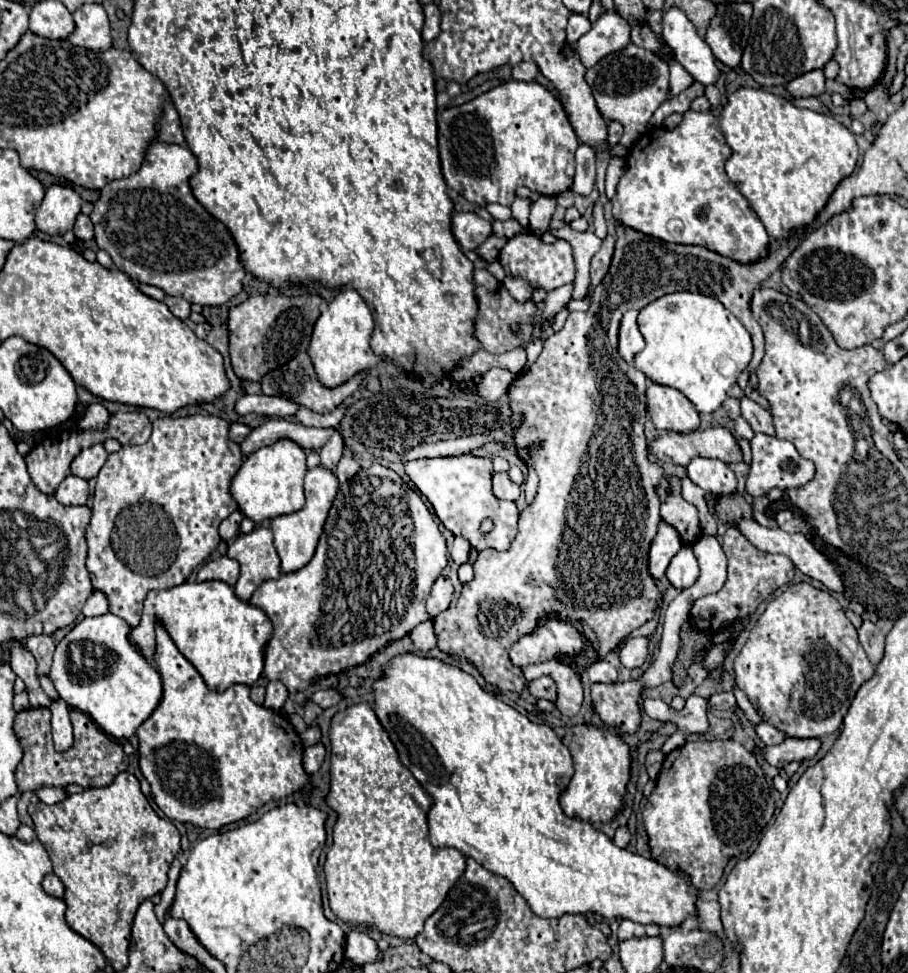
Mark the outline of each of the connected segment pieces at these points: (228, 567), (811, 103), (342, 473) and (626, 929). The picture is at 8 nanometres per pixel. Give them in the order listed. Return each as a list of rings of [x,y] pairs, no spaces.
[[[221,555],[217,559],[207,561],[205,565],[199,567],[197,581],[211,581],[211,579],[225,581],[227,585],[233,587],[239,579],[239,563],[235,559],[229,559],[227,555]]]
[[[807,97],[807,99],[791,99],[791,103],[795,103],[795,107],[807,107],[807,109],[813,109],[813,111],[819,111],[819,113],[827,113],[827,107],[815,99],[815,97]]]
[[[343,457],[341,461],[339,461],[339,465],[337,465],[337,479],[339,479],[339,483],[345,483],[347,479],[351,479],[355,473],[359,473],[359,469],[361,469],[361,465],[353,459],[353,457]]]
[[[623,919],[619,923],[619,941],[631,939],[631,937],[647,937],[647,935],[659,935],[659,927],[657,925],[641,925],[629,919]]]

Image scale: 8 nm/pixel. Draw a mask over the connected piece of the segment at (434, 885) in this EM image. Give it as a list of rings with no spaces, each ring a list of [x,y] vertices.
[[[369,703],[337,711],[329,727],[331,737],[331,789],[325,803],[337,813],[333,845],[323,865],[331,911],[337,919],[377,929],[399,939],[413,939],[423,931],[425,919],[439,909],[449,889],[465,871],[465,857],[457,849],[433,849],[427,833],[431,797],[399,761],[389,735],[379,725]]]

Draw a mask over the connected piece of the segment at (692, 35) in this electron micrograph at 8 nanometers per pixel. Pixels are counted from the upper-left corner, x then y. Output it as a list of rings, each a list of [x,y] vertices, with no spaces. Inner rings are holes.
[[[677,7],[663,15],[663,39],[673,49],[675,61],[681,63],[695,81],[715,85],[721,71],[715,65],[711,47],[697,35],[693,23]]]

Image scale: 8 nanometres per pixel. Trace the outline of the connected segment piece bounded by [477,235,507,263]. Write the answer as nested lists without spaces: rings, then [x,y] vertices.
[[[491,235],[477,251],[479,255],[485,259],[485,261],[495,261],[499,257],[499,251],[503,249],[503,245],[507,243],[507,237],[497,237],[497,235]]]

